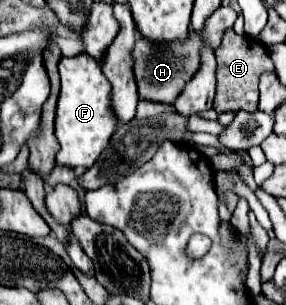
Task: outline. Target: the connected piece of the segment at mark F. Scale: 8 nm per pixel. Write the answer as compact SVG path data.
M86 53L62 57L58 71L62 89L56 109L56 137L62 149L58 151L56 161L58 165L68 167L92 167L104 147L108 147L108 139L118 125L116 115L112 115L112 85L104 77L98 61Z

